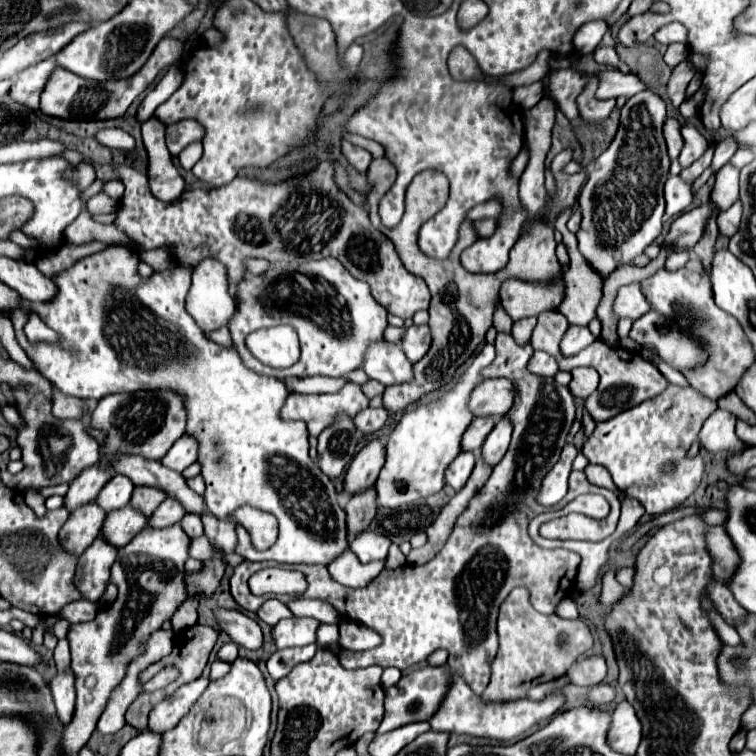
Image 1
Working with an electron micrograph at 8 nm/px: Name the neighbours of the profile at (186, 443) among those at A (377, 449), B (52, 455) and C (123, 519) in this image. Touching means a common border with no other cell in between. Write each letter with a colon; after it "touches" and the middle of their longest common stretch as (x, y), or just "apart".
A: apart
B: apart
C: apart

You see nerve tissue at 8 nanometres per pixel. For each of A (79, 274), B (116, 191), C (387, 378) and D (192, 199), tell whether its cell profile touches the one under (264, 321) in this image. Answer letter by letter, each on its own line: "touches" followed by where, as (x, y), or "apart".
A: touches (253, 369)
B: apart
C: touches (368, 348)
D: touches (352, 275)

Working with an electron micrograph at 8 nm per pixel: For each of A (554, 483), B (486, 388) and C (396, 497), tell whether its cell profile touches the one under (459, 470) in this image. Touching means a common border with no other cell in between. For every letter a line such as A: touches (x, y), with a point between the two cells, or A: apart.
A: apart
B: apart
C: touches (447, 467)

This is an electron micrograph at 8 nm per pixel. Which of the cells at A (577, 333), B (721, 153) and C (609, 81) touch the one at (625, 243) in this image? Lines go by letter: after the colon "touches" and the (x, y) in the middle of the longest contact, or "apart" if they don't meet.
A: apart
B: apart
C: touches (639, 93)

